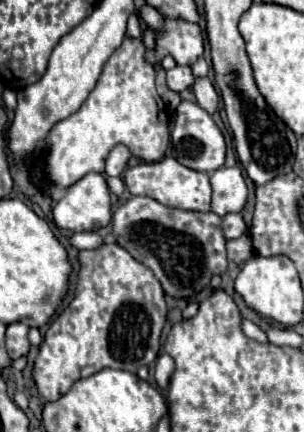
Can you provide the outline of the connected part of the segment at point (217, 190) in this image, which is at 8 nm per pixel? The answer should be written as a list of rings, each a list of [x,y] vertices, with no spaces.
[[[221,167],[211,175],[211,211],[217,215],[241,213],[247,201],[247,185],[239,167]]]

